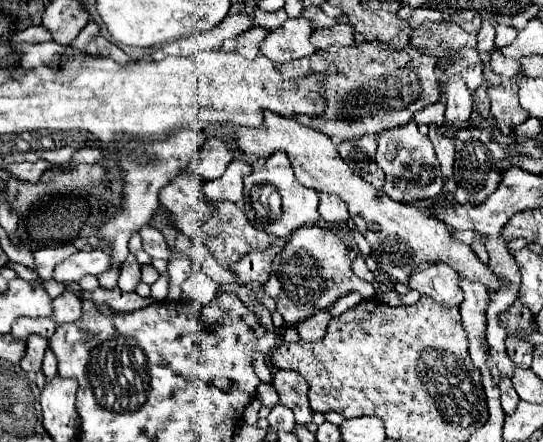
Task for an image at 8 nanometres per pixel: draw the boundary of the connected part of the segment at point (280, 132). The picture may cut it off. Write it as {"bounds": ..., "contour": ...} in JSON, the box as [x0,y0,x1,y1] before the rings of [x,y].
{"bounds":[228,111,506,291],"contour":[[[264,111],[264,127],[260,129],[250,129],[250,127],[228,127],[230,133],[238,135],[238,131],[244,135],[244,143],[238,143],[238,145],[244,145],[240,147],[240,151],[244,151],[244,155],[254,155],[254,157],[270,157],[274,151],[284,151],[288,157],[290,157],[290,163],[292,163],[292,169],[296,173],[296,179],[300,183],[304,183],[306,187],[312,187],[316,191],[322,191],[322,193],[332,193],[332,195],[338,195],[346,205],[348,205],[348,211],[350,211],[350,217],[352,221],[356,223],[358,231],[366,237],[366,241],[370,243],[372,247],[372,257],[376,259],[376,263],[380,265],[380,269],[390,275],[394,281],[401,283],[408,283],[410,273],[420,267],[422,263],[446,263],[450,265],[460,277],[466,277],[470,281],[480,281],[484,283],[488,289],[492,291],[498,291],[506,279],[500,279],[492,273],[490,267],[486,267],[478,257],[476,253],[470,249],[470,245],[458,241],[452,237],[452,231],[438,219],[434,219],[430,213],[426,211],[420,211],[416,209],[414,205],[408,205],[408,203],[398,203],[394,199],[390,199],[382,189],[376,189],[372,187],[370,183],[366,183],[364,179],[360,179],[360,175],[356,173],[348,173],[346,171],[346,163],[340,159],[338,151],[336,151],[336,145],[328,141],[328,137],[316,129],[310,129],[306,125],[300,125],[298,121],[294,119],[286,119],[282,115],[274,115],[270,111]]]}

